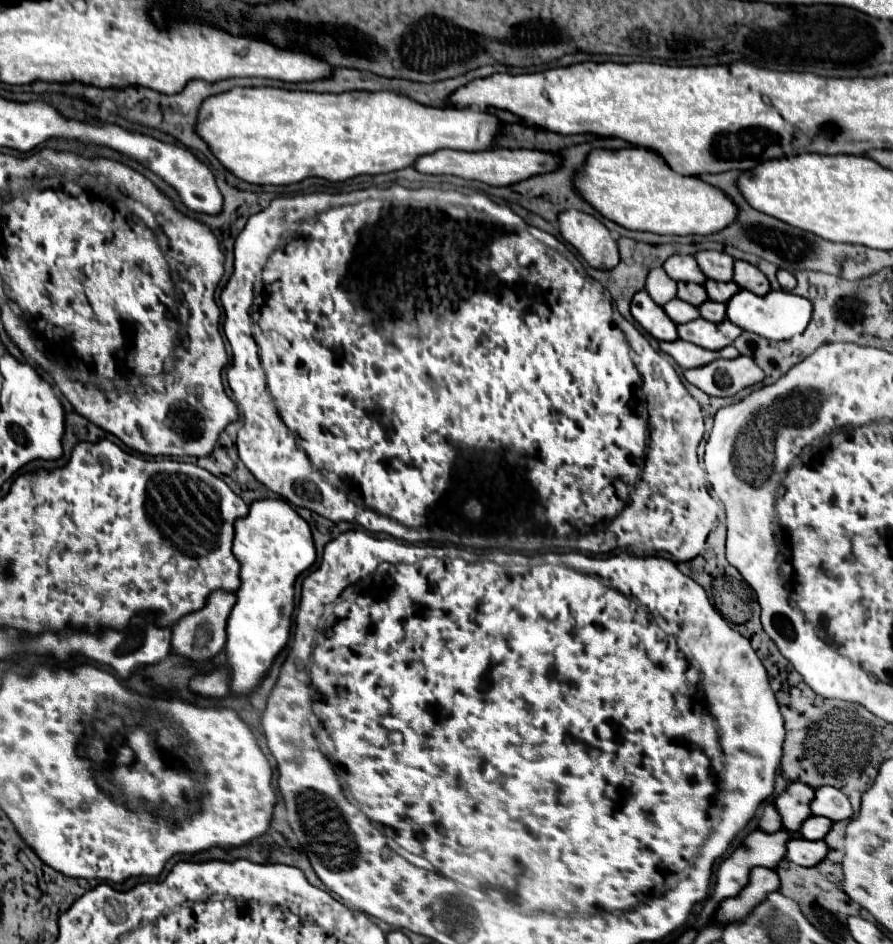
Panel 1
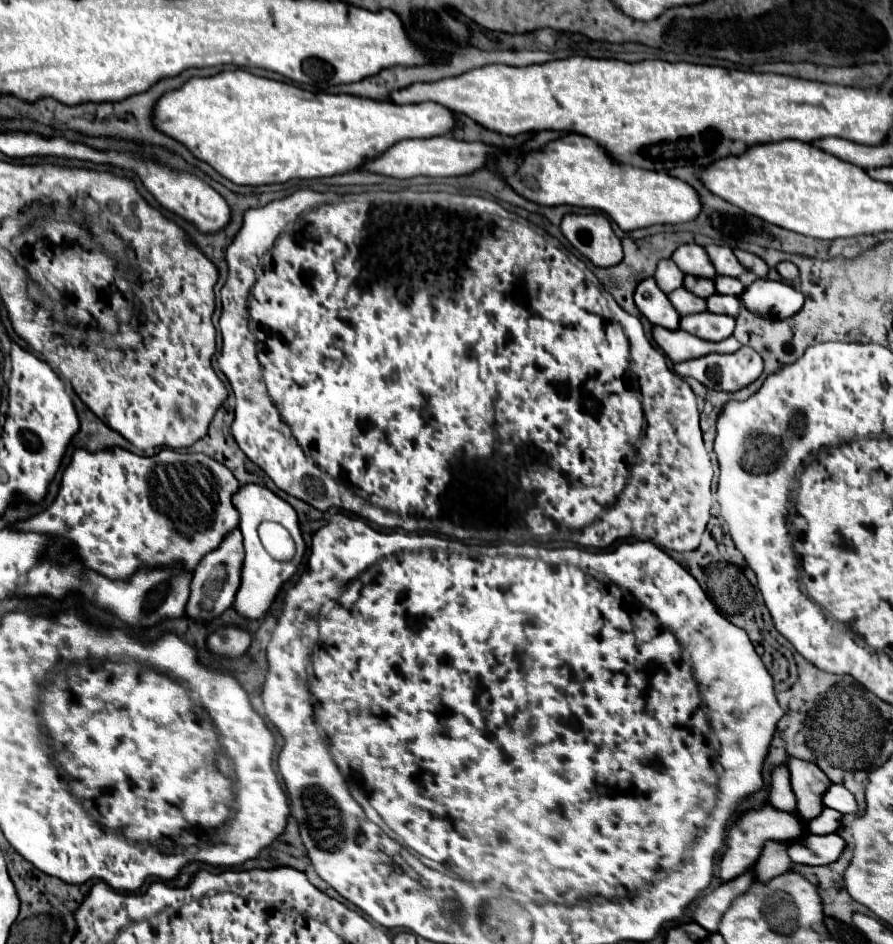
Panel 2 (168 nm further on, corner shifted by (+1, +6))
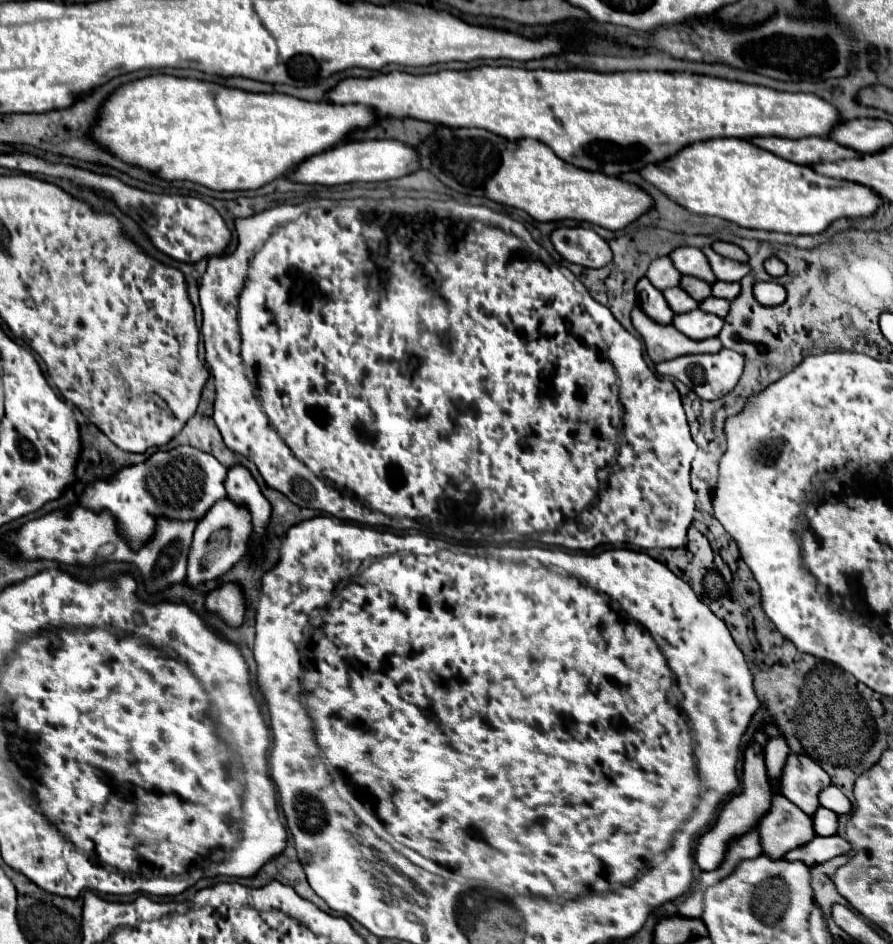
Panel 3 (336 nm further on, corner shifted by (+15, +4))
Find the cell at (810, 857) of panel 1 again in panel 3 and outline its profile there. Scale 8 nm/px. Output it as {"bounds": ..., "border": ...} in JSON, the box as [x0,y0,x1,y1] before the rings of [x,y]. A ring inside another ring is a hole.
{"bounds":[784,835,850,867],"border":[[[830,835],[830,837],[814,837],[810,843],[792,849],[790,853],[784,855],[786,861],[802,861],[808,867],[812,865],[820,865],[836,855],[846,855],[850,851],[850,843],[838,835]]]}

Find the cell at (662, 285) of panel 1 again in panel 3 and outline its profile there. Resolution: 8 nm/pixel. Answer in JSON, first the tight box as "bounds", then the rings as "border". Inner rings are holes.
{"bounds":[646,257,680,291],"border":[[[658,257],[656,261],[652,261],[652,265],[648,267],[646,277],[652,281],[652,285],[660,291],[676,287],[680,281],[680,273],[676,271],[676,267],[672,265],[672,261],[668,257]]]}

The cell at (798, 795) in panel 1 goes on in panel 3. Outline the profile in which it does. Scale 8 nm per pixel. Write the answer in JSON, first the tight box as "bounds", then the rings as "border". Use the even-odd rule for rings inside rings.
{"bounds":[780,753,830,813],"border":[[[794,753],[788,755],[780,781],[780,793],[798,805],[804,813],[816,813],[820,807],[818,793],[826,785],[830,785],[828,773],[824,773],[824,769],[820,769],[820,765],[816,765],[810,757]]]}

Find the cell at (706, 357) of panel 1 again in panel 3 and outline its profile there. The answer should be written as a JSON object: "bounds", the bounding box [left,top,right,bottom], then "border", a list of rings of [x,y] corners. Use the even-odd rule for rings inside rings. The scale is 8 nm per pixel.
{"bounds":[632,309,722,363],"border":[[[642,309],[632,311],[632,323],[636,331],[642,335],[646,343],[648,357],[654,363],[676,359],[680,355],[698,355],[698,353],[716,353],[722,349],[722,343],[718,337],[704,339],[704,341],[692,341],[690,337],[684,337],[678,333],[672,325],[660,325],[646,317]]]}

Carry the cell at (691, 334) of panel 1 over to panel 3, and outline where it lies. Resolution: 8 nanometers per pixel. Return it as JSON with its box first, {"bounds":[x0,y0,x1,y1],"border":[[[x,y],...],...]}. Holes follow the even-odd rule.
{"bounds":[672,309,724,341],"border":[[[700,309],[690,311],[690,313],[682,313],[682,315],[674,315],[672,325],[684,333],[690,339],[702,341],[702,339],[710,339],[716,337],[724,325],[724,321],[720,317],[714,317],[710,313],[704,313]]]}

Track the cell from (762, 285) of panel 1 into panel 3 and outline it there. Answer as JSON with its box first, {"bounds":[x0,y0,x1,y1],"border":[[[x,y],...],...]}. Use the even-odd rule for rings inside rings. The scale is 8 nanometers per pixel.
{"bounds":[712,243,748,263],"border":[[[714,243],[712,245],[712,249],[718,253],[718,255],[722,255],[722,257],[726,257],[726,259],[734,259],[734,261],[740,261],[740,263],[748,263],[748,255],[738,247],[738,245],[732,245],[732,243]]]}

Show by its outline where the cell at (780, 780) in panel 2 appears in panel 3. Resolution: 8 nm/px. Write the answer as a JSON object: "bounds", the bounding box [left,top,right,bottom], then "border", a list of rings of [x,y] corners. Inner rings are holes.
{"bounds":[764,737,790,783],"border":[[[784,737],[778,739],[768,739],[768,745],[764,749],[764,761],[766,761],[766,769],[768,769],[768,781],[772,783],[776,779],[776,783],[780,783],[780,773],[784,769],[784,761],[788,757],[790,749],[784,741]]]}

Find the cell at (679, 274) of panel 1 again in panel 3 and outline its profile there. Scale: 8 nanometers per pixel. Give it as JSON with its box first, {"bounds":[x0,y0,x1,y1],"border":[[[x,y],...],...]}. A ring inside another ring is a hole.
{"bounds":[668,247,716,283],"border":[[[678,247],[668,255],[674,263],[674,267],[682,273],[682,275],[692,275],[696,279],[702,279],[706,283],[714,283],[716,277],[708,265],[708,259],[704,257],[704,253],[696,247]]]}

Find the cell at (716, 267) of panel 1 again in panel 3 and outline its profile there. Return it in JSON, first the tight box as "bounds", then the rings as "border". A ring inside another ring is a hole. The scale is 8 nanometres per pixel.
{"bounds":[702,247,750,281],"border":[[[704,247],[702,253],[706,255],[706,259],[708,259],[708,263],[710,263],[716,279],[720,279],[720,281],[740,281],[750,271],[750,267],[746,263],[738,263],[738,261],[720,257],[710,247]]]}

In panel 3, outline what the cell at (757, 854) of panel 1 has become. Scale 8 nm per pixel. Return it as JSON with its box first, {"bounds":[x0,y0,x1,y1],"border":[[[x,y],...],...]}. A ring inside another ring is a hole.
{"bounds":[694,731,774,871],"border":[[[758,731],[758,733],[754,735],[754,741],[748,745],[748,749],[746,749],[746,753],[744,753],[744,777],[742,777],[744,789],[742,789],[742,793],[740,793],[740,795],[734,795],[734,797],[722,807],[722,811],[720,811],[714,827],[712,827],[706,835],[702,835],[702,839],[700,839],[698,845],[696,845],[696,855],[694,855],[694,859],[696,859],[696,863],[698,863],[698,867],[700,867],[702,871],[718,869],[718,867],[720,867],[720,861],[724,861],[724,853],[728,851],[728,845],[730,845],[736,837],[752,831],[752,829],[758,825],[758,821],[760,821],[760,819],[770,811],[770,807],[772,807],[772,797],[774,797],[774,795],[770,793],[770,785],[768,785],[768,777],[766,777],[764,745],[766,745],[766,737],[764,737],[762,731]]]}

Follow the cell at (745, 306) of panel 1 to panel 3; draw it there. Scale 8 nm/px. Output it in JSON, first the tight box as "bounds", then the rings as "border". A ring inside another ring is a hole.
{"bounds":[752,283,786,307],"border":[[[756,283],[752,289],[756,301],[760,301],[760,305],[768,305],[768,307],[776,307],[782,305],[786,301],[786,291],[782,285],[778,283]]]}

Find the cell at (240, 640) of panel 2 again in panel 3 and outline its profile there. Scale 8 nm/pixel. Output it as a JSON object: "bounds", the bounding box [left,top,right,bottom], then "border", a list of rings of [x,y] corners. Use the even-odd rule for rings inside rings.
{"bounds":[206,585,244,627],"border":[[[222,585],[206,599],[206,611],[218,615],[228,627],[240,627],[244,621],[244,595],[238,585]]]}

